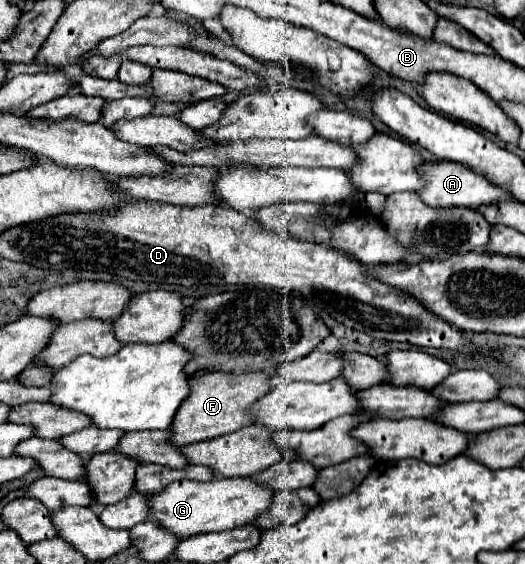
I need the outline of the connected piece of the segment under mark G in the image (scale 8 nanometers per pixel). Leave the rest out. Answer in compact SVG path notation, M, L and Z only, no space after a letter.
M214 478L210 482L196 480L180 480L172 482L160 494L150 498L152 518L172 530L176 536L188 538L204 532L222 532L246 526L256 520L266 508L270 508L270 500L274 500L274 492L270 488L262 488L262 484L254 484L252 478Z

